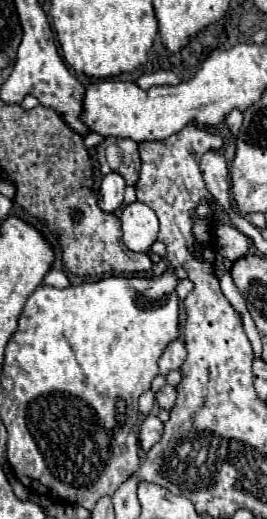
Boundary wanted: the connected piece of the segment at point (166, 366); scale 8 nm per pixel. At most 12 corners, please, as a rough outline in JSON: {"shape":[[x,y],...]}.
{"shape":[[170,341],[158,361],[160,375],[180,369],[186,357],[184,343]]}

